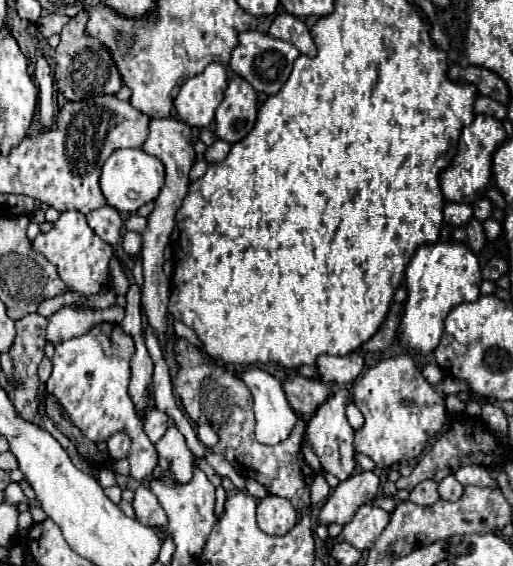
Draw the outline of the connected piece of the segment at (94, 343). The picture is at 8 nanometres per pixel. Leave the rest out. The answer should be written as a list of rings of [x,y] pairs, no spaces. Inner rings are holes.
[[[99,323],[85,335],[55,345],[53,373],[47,381],[47,393],[51,393],[61,403],[73,425],[79,427],[83,435],[95,443],[101,439],[107,441],[109,435],[117,431],[125,431],[131,437],[131,477],[135,481],[147,481],[151,479],[151,471],[155,471],[155,463],[159,463],[159,455],[155,455],[155,445],[145,435],[143,421],[141,417],[137,417],[127,393],[131,377],[131,355],[133,339],[127,337],[115,323]]]

